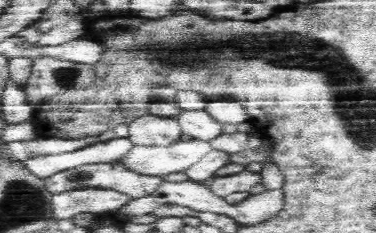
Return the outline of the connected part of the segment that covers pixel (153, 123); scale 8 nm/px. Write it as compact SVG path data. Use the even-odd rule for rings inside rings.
M146 115L128 125L128 138L135 146L168 146L181 139L184 131L177 118Z

